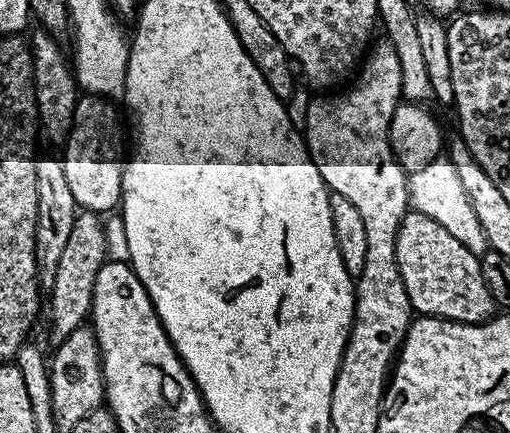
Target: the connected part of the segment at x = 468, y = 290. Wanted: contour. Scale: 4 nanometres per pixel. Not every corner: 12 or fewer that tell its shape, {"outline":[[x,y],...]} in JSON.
{"outline":[[405,212],[395,261],[418,316],[493,318],[480,258]]}

